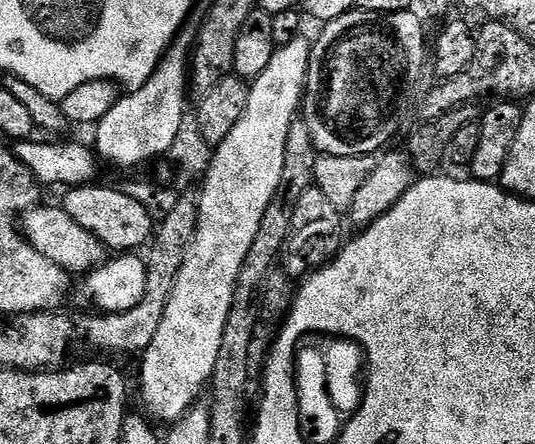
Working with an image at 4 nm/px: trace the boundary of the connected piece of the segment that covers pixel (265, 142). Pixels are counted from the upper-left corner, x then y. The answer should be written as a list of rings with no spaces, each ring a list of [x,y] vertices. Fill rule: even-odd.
[[[305,37],[294,39],[288,45],[275,50],[272,61],[268,61],[268,69],[264,69],[264,73],[260,73],[260,77],[249,84],[250,96],[248,97],[248,105],[244,109],[244,117],[240,117],[240,121],[236,121],[236,129],[232,129],[232,133],[228,133],[228,137],[224,137],[224,141],[213,152],[211,167],[207,169],[204,178],[201,180],[202,191],[197,192],[198,228],[194,234],[194,244],[188,249],[188,253],[184,257],[184,265],[176,277],[176,285],[172,289],[172,297],[168,301],[168,309],[164,309],[164,321],[160,321],[160,329],[156,329],[156,337],[152,337],[152,345],[148,345],[148,349],[141,352],[140,355],[140,360],[142,359],[142,399],[151,412],[146,411],[154,419],[155,417],[163,419],[166,425],[177,423],[185,415],[187,409],[193,407],[203,398],[202,390],[207,390],[212,373],[216,369],[216,357],[220,357],[220,341],[224,341],[224,325],[228,325],[228,313],[232,309],[232,297],[236,293],[236,281],[240,277],[240,269],[248,257],[248,249],[252,249],[252,241],[256,241],[256,233],[260,233],[260,221],[264,221],[264,213],[270,202],[276,197],[276,189],[280,189],[280,177],[284,177],[284,151],[288,145],[290,127],[299,114],[300,104],[304,99],[306,75],[310,71],[311,50],[311,40],[309,38],[306,40]]]

